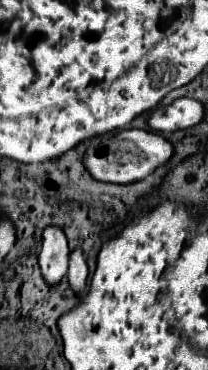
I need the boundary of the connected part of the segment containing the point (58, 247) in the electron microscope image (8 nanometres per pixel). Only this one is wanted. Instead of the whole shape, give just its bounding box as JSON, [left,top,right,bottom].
[39,226,69,284]

